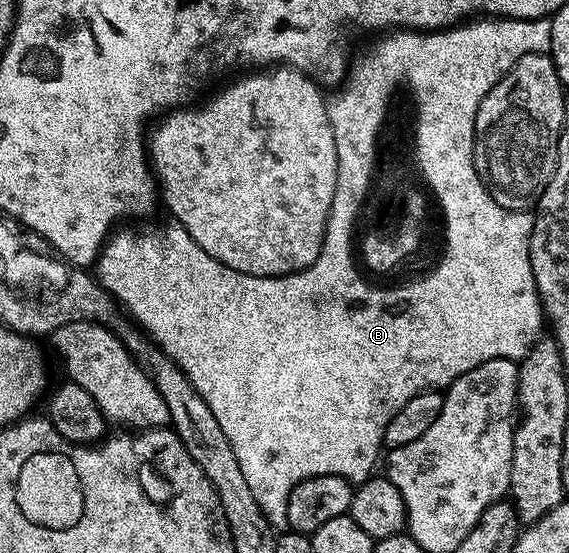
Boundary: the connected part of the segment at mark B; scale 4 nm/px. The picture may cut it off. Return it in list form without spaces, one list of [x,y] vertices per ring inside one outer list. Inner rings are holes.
[[[474,18],[469,22],[456,24],[453,28],[394,30],[389,33],[389,36],[390,40],[376,41],[374,49],[361,57],[364,61],[364,74],[360,78],[348,78],[344,87],[338,90],[343,92],[336,93],[334,100],[332,96],[328,104],[338,155],[338,181],[335,194],[337,201],[334,203],[334,208],[338,212],[354,212],[354,220],[350,220],[350,240],[346,240],[346,248],[350,248],[350,252],[328,252],[321,249],[312,266],[287,276],[240,274],[216,262],[216,258],[209,256],[181,224],[170,222],[167,228],[119,227],[103,244],[96,261],[98,283],[105,287],[118,304],[133,317],[137,327],[158,343],[155,344],[157,351],[171,356],[178,363],[180,370],[184,370],[184,374],[200,394],[200,398],[208,402],[208,410],[216,414],[216,422],[220,422],[220,430],[224,430],[228,442],[232,442],[232,450],[236,450],[236,462],[240,462],[240,471],[244,473],[244,478],[248,482],[248,490],[252,490],[252,498],[256,498],[256,506],[260,506],[264,518],[268,518],[268,522],[278,534],[290,528],[288,498],[300,482],[313,476],[339,476],[350,481],[351,485],[357,486],[370,479],[375,471],[374,463],[377,460],[379,463],[380,453],[384,448],[388,422],[396,414],[396,410],[400,410],[400,406],[404,406],[404,402],[411,400],[417,392],[445,390],[459,376],[468,374],[468,370],[489,360],[520,362],[533,350],[544,332],[544,313],[536,290],[536,282],[532,278],[530,261],[530,239],[534,217],[530,212],[513,212],[494,201],[474,165],[474,127],[476,110],[480,102],[490,93],[492,86],[496,86],[496,82],[500,82],[500,78],[504,78],[504,74],[512,70],[518,59],[524,58],[524,54],[533,52],[549,53],[552,38],[550,20]],[[404,160],[422,160],[422,164],[426,164],[426,176],[430,176],[430,180],[434,180],[434,188],[442,192],[442,204],[446,204],[446,216],[450,216],[450,236],[448,236],[448,222],[436,216],[426,204],[420,204],[418,212],[408,220],[410,234],[404,236],[402,240],[398,240],[388,228],[386,224],[388,208],[406,194],[406,180],[366,180],[365,176],[404,176]]]

